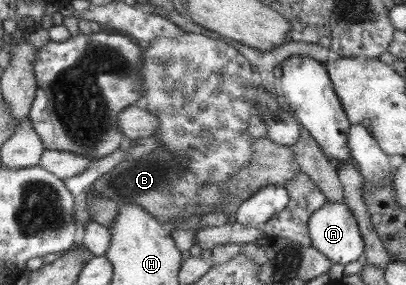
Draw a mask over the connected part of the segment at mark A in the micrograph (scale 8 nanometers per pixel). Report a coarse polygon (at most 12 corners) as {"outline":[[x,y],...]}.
{"outline":[[343,202],[325,203],[307,220],[311,246],[333,264],[365,248]]}

